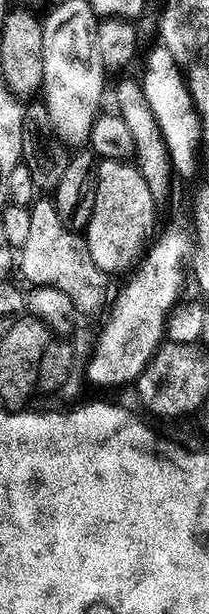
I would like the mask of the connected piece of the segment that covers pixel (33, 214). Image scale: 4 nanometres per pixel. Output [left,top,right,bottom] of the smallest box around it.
[20,196,108,314]

